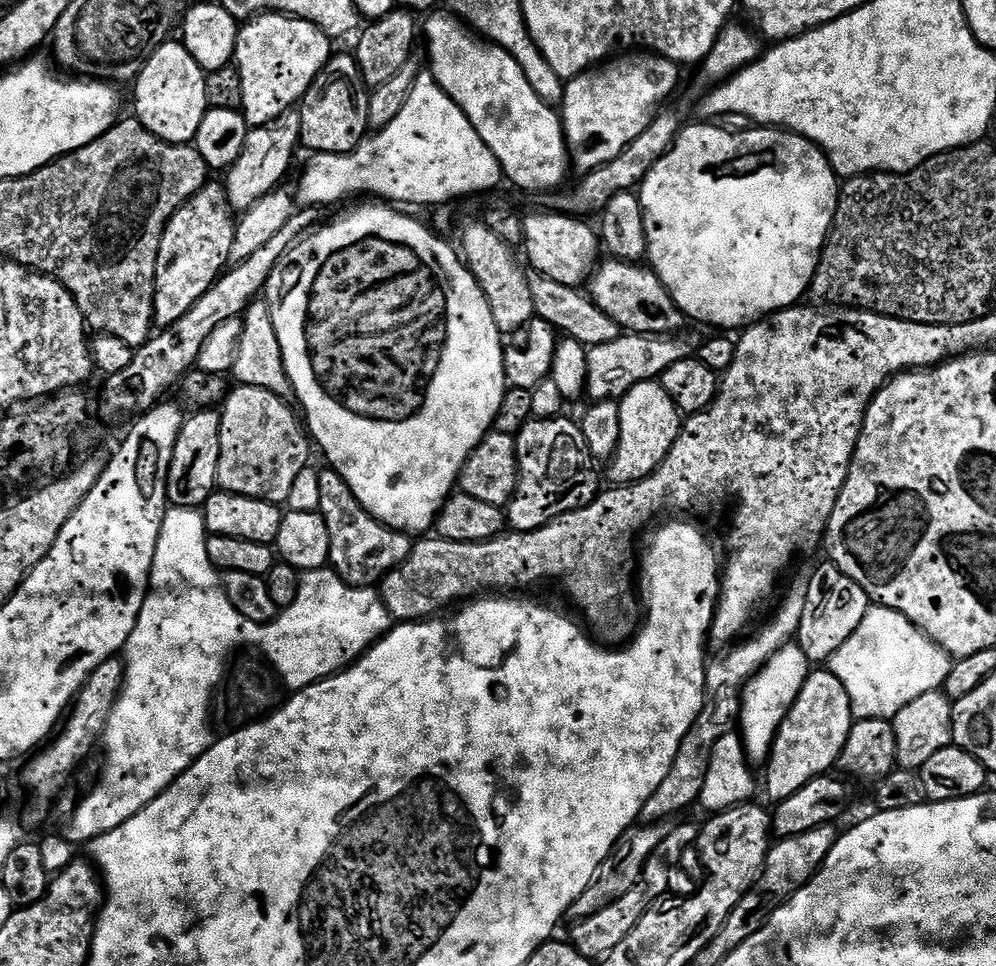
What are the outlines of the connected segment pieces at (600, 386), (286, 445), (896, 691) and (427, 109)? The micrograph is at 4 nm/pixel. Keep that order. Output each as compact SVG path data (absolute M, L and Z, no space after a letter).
M696 332L653 336L651 334L622 334L614 342L588 349L586 396L589 401L614 400L619 402L627 392L647 380L659 381L674 362L693 359L700 351L702 336Z
M242 384L229 391L228 399L224 401L220 412L220 453L216 483L223 491L233 492L246 498L258 498L271 504L287 505L295 479L310 464L309 433L297 411L295 414L288 403L285 397L270 394L270 390L262 390L258 386Z
M872 606L862 618L862 626L832 655L830 671L846 686L856 720L891 720L914 698L943 689L953 663L953 657L902 614Z
M421 71L417 80L413 84L413 88L406 98L405 105L399 111L398 116L385 129L380 132L369 135L360 143L359 148L355 152L347 152L346 154L326 154L325 152L317 152L311 157L312 161L304 168L304 173L300 176L300 196L298 192L298 200L304 206L321 206L320 204L336 204L339 200L344 200L347 196L364 196L369 192L369 197L379 198L384 202L391 202L396 206L404 206L400 204L440 204L436 206L444 206L447 200L456 200L459 196L468 196L471 192L488 192L491 188L496 188L500 184L500 180L505 179L504 171L500 168L498 158L494 158L494 154L490 150L490 146L486 146L486 142L482 142L482 138L478 134L478 130L474 130L474 126L470 122L470 118L466 118L464 111L452 101L444 91L436 84L431 71Z

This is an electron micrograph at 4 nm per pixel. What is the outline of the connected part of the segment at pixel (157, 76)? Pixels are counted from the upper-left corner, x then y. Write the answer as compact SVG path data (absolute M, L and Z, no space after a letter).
M164 42L157 47L146 62L146 66L134 81L136 87L135 119L146 126L158 138L171 144L192 144L198 134L198 126L202 126L202 118L208 113L208 99L206 98L206 73L194 62L194 58L184 48L183 43Z

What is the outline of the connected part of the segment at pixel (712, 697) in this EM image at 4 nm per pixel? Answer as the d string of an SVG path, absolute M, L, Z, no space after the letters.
M801 578L801 580L794 581L788 597L784 600L784 605L773 614L772 621L761 632L754 633L755 631L753 631L747 639L737 643L731 651L724 654L729 654L729 656L724 656L721 660L714 661L713 664L711 661L707 665L708 677L704 683L706 693L704 709L698 714L694 726L690 726L690 730L674 758L674 766L670 766L670 774L666 774L662 786L658 786L658 790L654 790L654 794L640 812L641 821L664 822L660 820L666 819L667 816L676 816L683 808L688 808L691 804L695 805L699 801L714 746L720 738L737 727L740 719L740 701L744 695L745 684L764 667L764 663L773 654L782 650L795 637L802 618L802 609L806 607L807 589L807 579Z

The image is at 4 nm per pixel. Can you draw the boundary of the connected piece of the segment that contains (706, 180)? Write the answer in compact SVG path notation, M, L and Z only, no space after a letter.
M704 123L708 124L681 127L672 148L649 170L638 189L648 243L646 260L662 282L662 286L666 286L670 298L674 298L674 302L689 321L697 320L700 324L709 324L710 327L716 328L712 330L743 330L755 324L757 320L771 316L773 312L781 312L783 308L799 305L803 296L805 299L820 261L820 252L824 248L828 232L832 229L832 219L836 213L838 177L827 156L805 136L797 136L794 132L775 126L748 126L745 132L727 132L724 128L715 128L712 125L715 123Z

